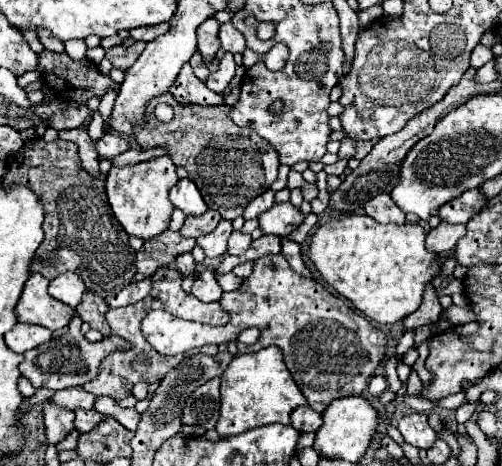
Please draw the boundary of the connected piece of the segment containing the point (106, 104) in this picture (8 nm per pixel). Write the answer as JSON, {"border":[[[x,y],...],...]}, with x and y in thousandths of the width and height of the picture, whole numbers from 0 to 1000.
{"border":[[[217,191],[207,208],[203,210],[199,225],[195,230],[195,238],[203,247],[207,268],[205,281],[215,283],[219,277],[215,260],[219,260],[219,247],[227,227],[227,219],[233,210],[235,200],[229,193]]]}

